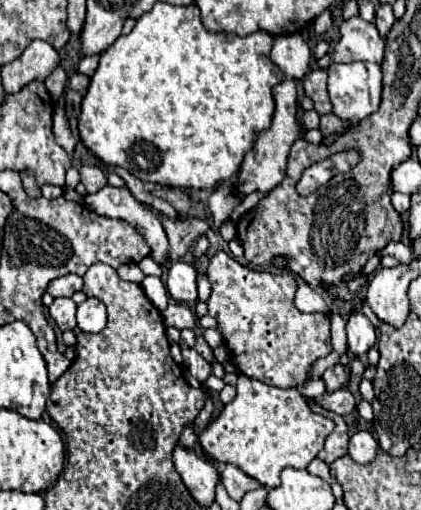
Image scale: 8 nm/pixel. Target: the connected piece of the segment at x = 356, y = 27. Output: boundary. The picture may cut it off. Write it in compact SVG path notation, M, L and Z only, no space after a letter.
M351 16L339 26L339 42L333 50L333 60L339 64L349 64L357 60L373 60L381 64L383 60L383 40L375 24L363 20L361 16Z

